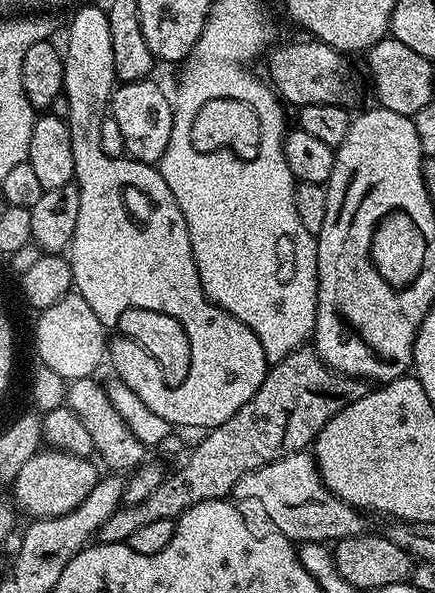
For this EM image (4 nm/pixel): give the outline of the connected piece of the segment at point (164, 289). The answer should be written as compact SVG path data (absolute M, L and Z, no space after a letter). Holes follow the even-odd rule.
M73 117L73 144L71 144L71 151L75 155L75 167L73 168L73 175L75 184L79 191L79 219L75 223L75 235L71 239L67 250L67 260L71 271L73 272L73 289L83 299L87 299L87 304L91 307L91 311L95 311L95 315L99 315L99 319L106 323L115 323L120 315L128 308L146 308L147 311L163 312L165 315L173 316L182 324L182 327L189 339L189 347L191 349L191 365L187 372L187 377L183 379L182 383L197 383L201 379L207 379L203 383L207 385L185 385L185 391L173 391L171 385L157 385L153 389L153 385L139 385L137 381L137 373L135 369L123 369L129 371L129 382L126 384L131 391L139 391L141 387L141 394L139 399L143 401L160 418L170 422L173 427L179 425L190 425L193 429L201 429L200 431L208 431L216 427L219 423L227 423L227 419L231 419L231 415L235 415L235 411L239 411L239 407L243 407L243 403L247 403L247 399L251 399L251 395L255 395L255 391L259 391L259 387L263 383L265 374L267 372L267 362L265 359L265 352L263 351L263 343L259 343L259 339L255 339L255 331L251 331L251 327L247 327L243 323L239 323L239 319L235 319L225 309L214 305L205 293L201 290L201 280L199 279L199 271L195 267L195 259L191 251L191 239L187 231L187 223L183 219L183 211L179 207L179 203L175 203L175 195L171 195L171 187L167 187L167 183L163 183L163 175L157 165L148 165L142 161L134 161L132 157L126 155L123 157L109 157L103 149L97 149L97 137L93 137L93 133L85 133L85 137L77 137L77 117ZM151 393L157 395L169 395L169 401L151 401Z

